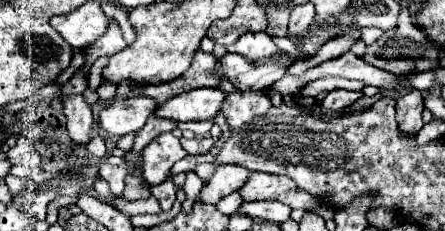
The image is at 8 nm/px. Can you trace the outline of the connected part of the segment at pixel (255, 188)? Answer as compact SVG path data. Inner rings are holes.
M252 172L238 192L246 202L278 200L290 208L302 208L302 210L312 210L322 206L320 202L314 202L314 196L306 194L304 190L298 190L298 186L290 178L266 172Z

